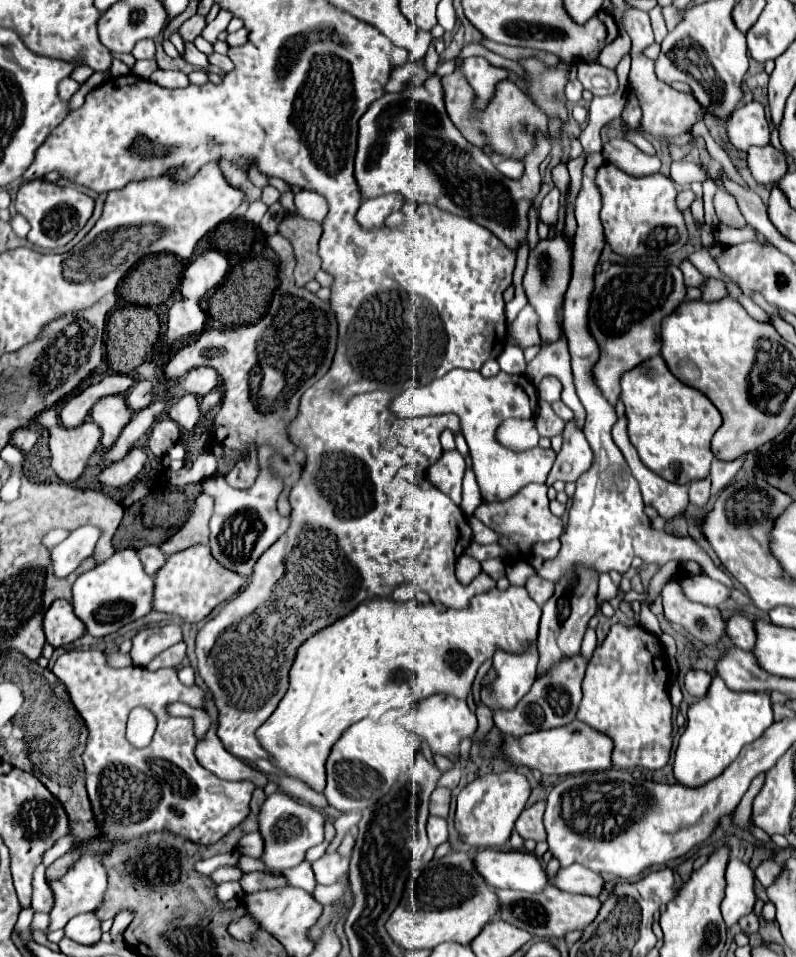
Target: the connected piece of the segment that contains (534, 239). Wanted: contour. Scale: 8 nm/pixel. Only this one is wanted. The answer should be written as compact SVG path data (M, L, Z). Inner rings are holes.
M531 210L529 214L529 250L533 250L539 242L539 234L537 234L537 210Z

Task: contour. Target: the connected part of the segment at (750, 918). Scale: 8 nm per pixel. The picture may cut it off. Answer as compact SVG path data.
M747 914L747 916L743 916L743 918L739 920L739 926L741 926L741 930L743 930L745 934L753 934L753 932L759 930L759 918L757 918L755 914Z

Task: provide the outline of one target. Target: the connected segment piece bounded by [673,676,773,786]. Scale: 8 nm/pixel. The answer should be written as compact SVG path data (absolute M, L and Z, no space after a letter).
M713 676L709 692L687 710L687 726L675 752L675 778L685 786L701 786L717 778L739 756L741 748L757 740L771 724L771 692L735 692L719 676Z

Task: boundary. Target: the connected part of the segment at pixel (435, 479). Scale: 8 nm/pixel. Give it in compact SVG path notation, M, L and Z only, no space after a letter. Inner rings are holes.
M453 450L453 452L443 452L441 460L437 460L429 468L425 478L433 486L439 486L439 490L445 492L455 504L461 504L463 474L465 474L465 460L457 450Z

